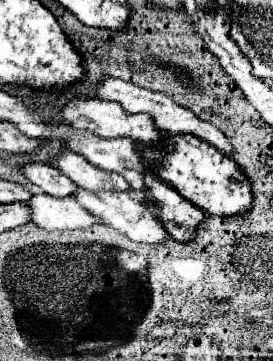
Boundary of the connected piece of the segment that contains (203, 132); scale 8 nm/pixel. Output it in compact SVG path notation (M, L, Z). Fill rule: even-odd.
M102 76L100 84L98 84L98 98L102 100L114 100L114 102L120 102L122 108L130 114L136 114L136 112L146 112L152 116L152 120L156 120L156 126L160 126L160 130L164 132L170 132L170 134L194 134L198 136L200 140L216 146L220 152L224 154L230 154L232 152L232 146L230 142L226 140L226 136L214 128L210 122L204 122L200 120L198 116L194 116L188 108L182 108L180 104L176 104L170 96L164 96L160 92L154 92L154 90L146 90L146 88L140 88L140 86L134 86L134 84L128 84L124 80L118 80L118 78L112 78L112 76Z

